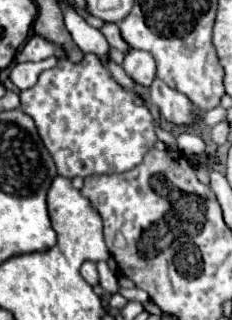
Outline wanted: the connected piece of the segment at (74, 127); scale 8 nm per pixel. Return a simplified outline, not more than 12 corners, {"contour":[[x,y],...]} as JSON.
{"contour":[[95,54],[19,96],[59,176],[133,170],[149,110]]}

